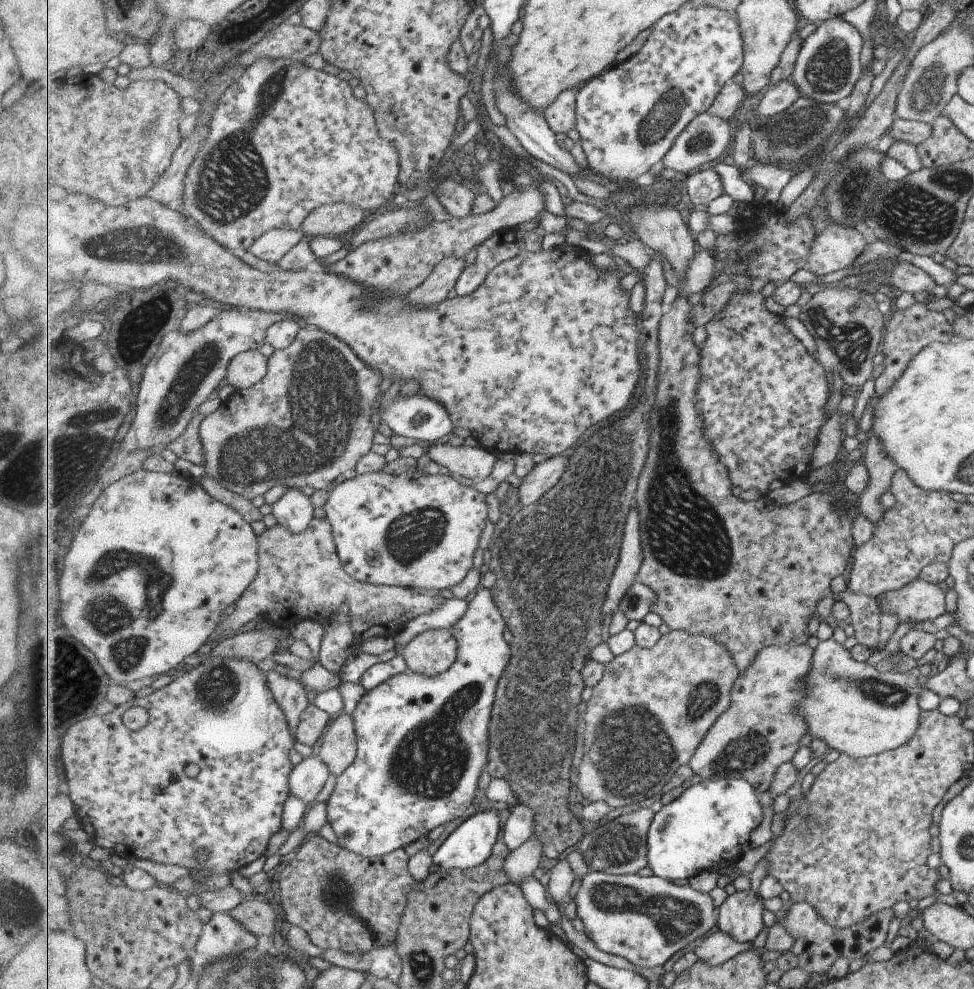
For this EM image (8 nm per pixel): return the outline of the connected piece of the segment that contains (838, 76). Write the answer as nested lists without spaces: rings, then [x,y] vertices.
[[[834,17],[819,23],[816,30],[803,41],[791,76],[801,90],[801,96],[831,105],[850,96],[854,84],[861,78],[860,50],[862,36],[856,27],[850,26],[846,20]]]

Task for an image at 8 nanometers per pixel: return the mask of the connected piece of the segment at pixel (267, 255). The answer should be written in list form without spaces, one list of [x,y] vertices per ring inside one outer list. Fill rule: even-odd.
[[[274,229],[257,240],[256,251],[260,258],[270,263],[280,264],[281,260],[304,239],[302,230]]]

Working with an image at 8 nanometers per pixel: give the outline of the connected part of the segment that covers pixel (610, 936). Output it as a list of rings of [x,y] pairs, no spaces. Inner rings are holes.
[[[602,871],[587,874],[577,884],[577,914],[585,922],[585,932],[602,952],[624,956],[636,966],[651,968],[666,964],[676,952],[688,948],[708,932],[719,930],[720,908],[714,906],[709,893],[699,892],[691,885],[680,886],[676,882],[655,875],[613,875]]]

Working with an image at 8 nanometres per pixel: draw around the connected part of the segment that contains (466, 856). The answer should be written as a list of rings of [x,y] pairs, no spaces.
[[[495,806],[490,812],[472,816],[443,842],[435,854],[435,866],[466,870],[482,866],[493,855],[494,847],[500,840],[500,832],[504,830],[504,824],[500,820],[499,806]]]

